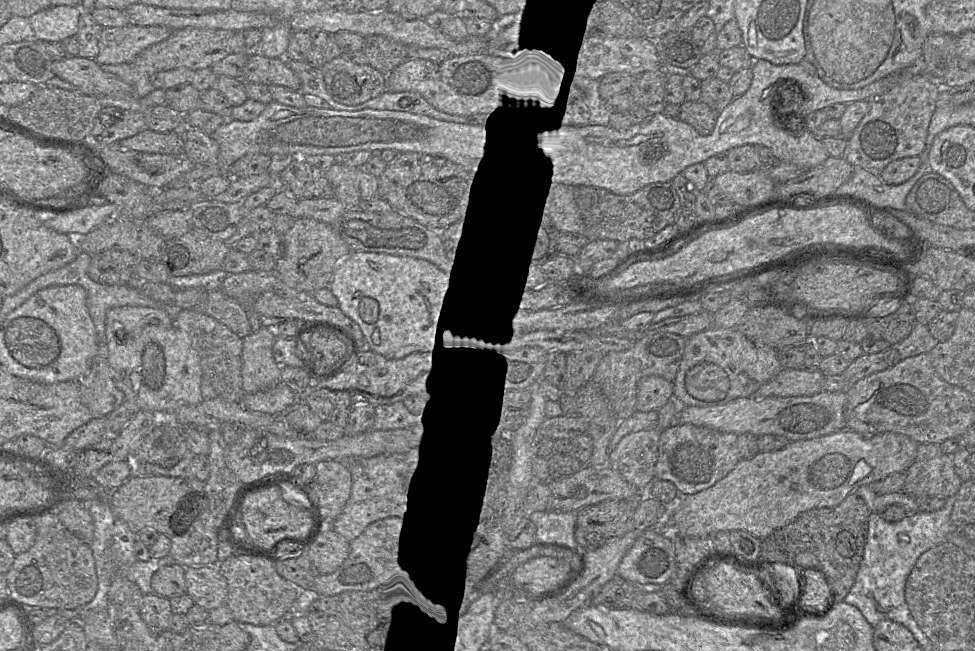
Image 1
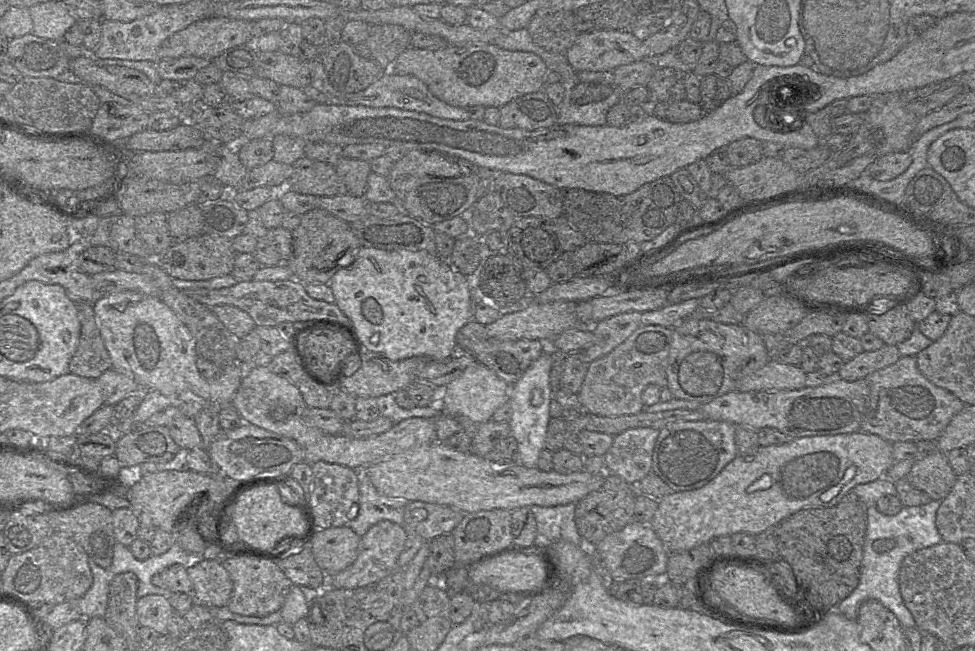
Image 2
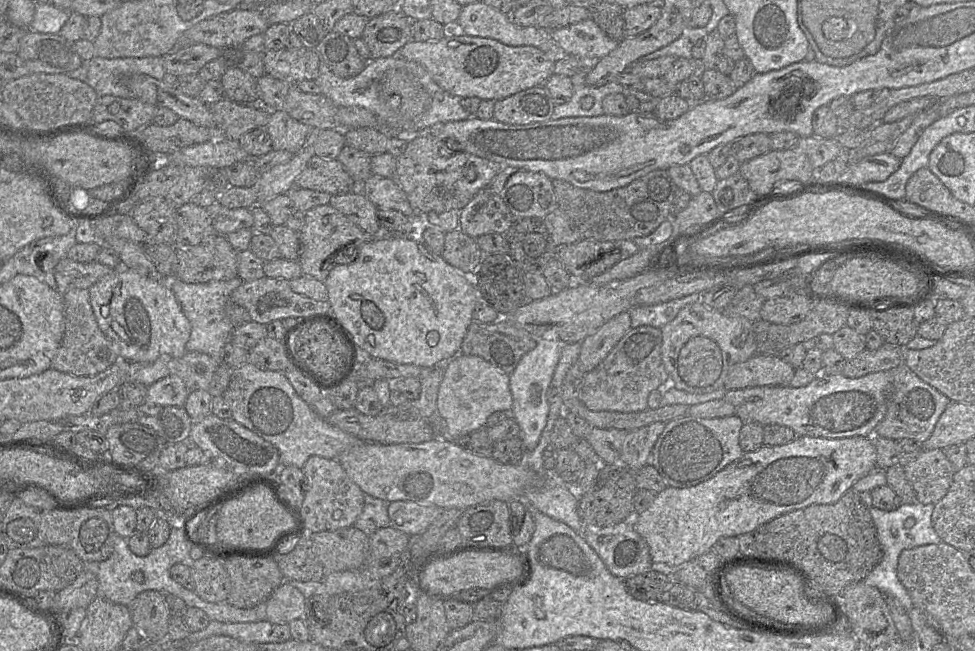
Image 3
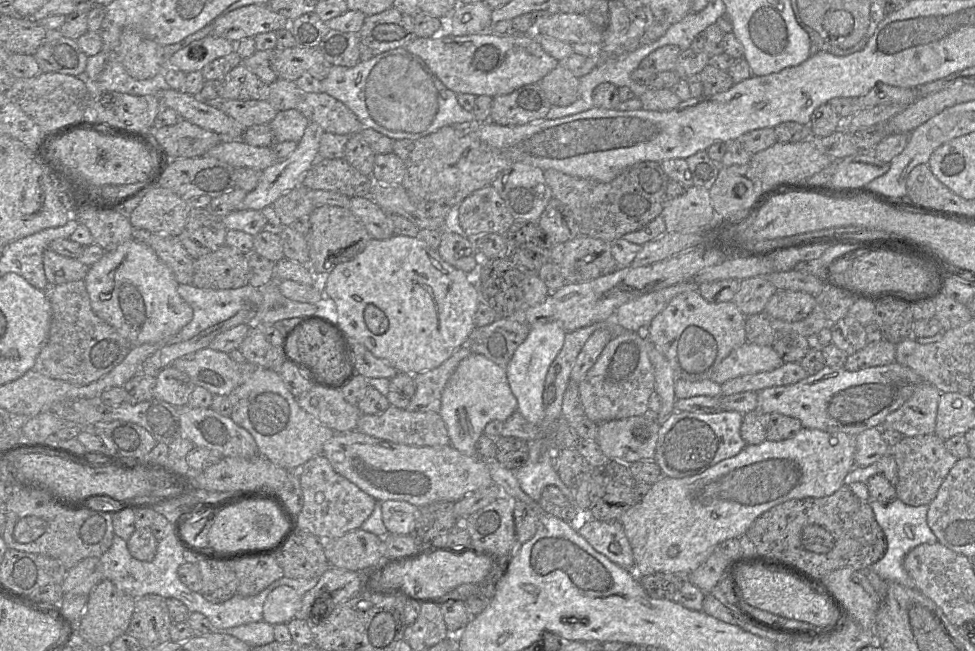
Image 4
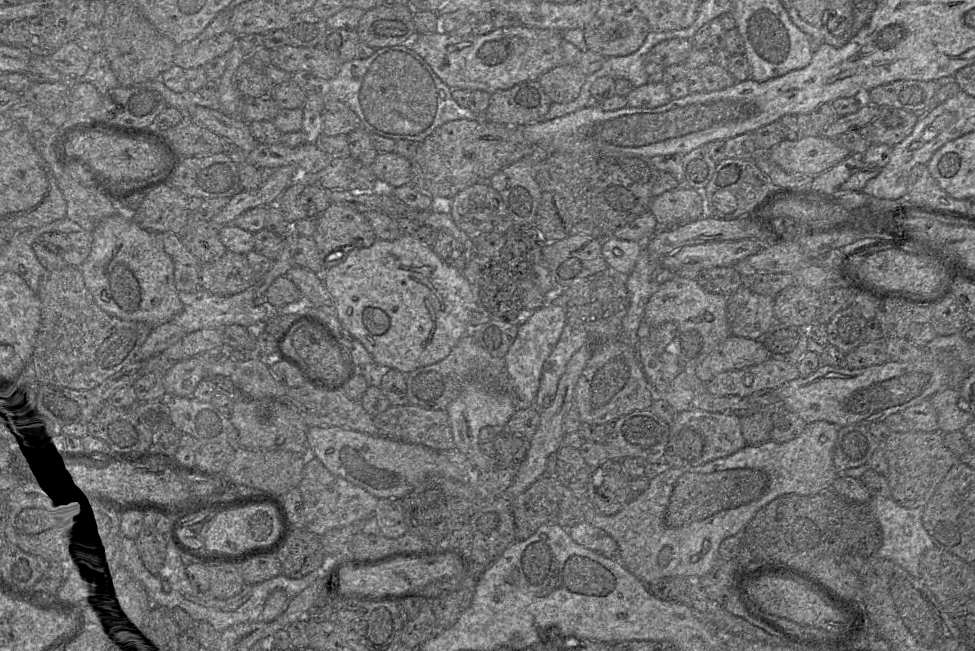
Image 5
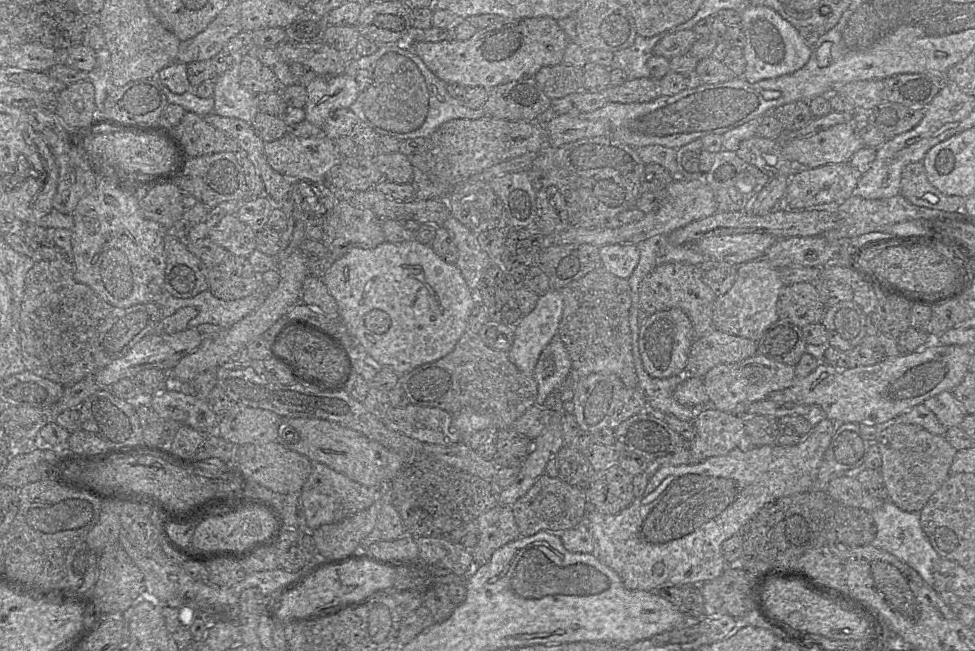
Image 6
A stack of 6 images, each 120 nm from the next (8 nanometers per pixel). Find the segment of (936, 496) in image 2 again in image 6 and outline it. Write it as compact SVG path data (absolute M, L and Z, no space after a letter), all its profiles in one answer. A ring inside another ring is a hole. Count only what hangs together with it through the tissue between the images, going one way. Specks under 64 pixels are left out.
M891 422L881 427L876 437L881 453L882 475L888 500L906 512L921 511L929 498L950 476L950 466L957 450L942 435L935 435L918 425Z

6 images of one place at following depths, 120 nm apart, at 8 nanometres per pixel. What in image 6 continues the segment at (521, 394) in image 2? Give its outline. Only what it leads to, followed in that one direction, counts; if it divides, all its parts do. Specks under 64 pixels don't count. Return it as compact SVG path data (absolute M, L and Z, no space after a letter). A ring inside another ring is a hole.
M551 288L539 297L536 307L523 316L514 329L514 342L508 356L523 373L533 375L541 352L558 333L563 308L560 290Z

